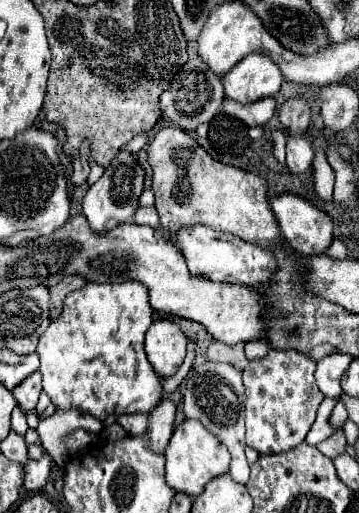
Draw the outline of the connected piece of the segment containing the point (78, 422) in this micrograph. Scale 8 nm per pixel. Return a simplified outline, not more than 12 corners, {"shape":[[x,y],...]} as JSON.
{"shape":[[57,410],[37,426],[43,448],[63,468],[64,434],[99,434],[101,420],[77,410]]}

